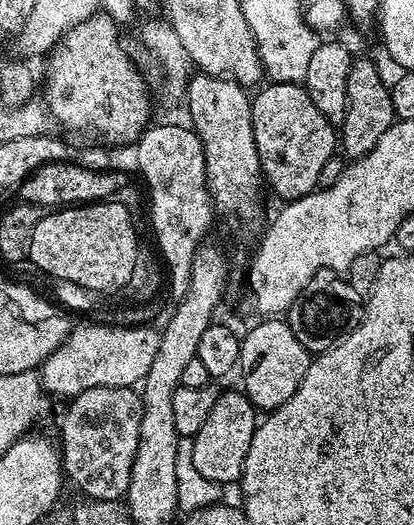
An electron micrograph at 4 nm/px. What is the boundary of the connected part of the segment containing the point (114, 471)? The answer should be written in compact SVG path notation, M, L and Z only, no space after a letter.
M99 386L76 395L67 403L68 411L60 422L58 446L62 451L64 472L69 483L92 500L115 502L128 492L130 472L134 468L134 452L138 452L138 432L142 428L144 403L135 389L127 386Z

